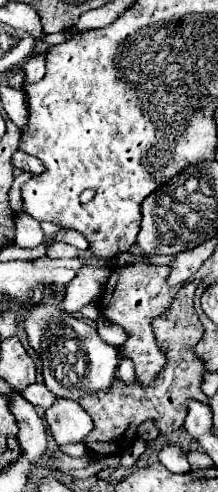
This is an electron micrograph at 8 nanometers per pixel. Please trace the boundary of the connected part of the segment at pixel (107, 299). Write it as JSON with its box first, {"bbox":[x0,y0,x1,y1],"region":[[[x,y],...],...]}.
{"bbox":[100,264,176,384],"region":[[[146,264],[118,266],[112,270],[112,274],[104,286],[102,298],[100,298],[102,314],[110,322],[124,326],[128,332],[128,340],[122,346],[122,354],[134,360],[136,378],[142,384],[150,384],[166,362],[166,358],[162,356],[162,352],[156,346],[156,340],[154,340],[154,334],[150,328],[150,322],[170,308],[170,302],[176,294],[176,290],[168,288],[168,284],[166,284],[166,276],[168,276],[166,272],[168,272],[166,266],[146,266]]]}

